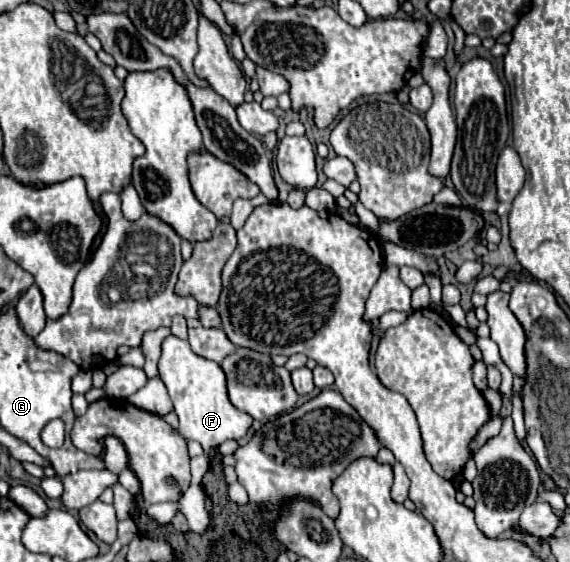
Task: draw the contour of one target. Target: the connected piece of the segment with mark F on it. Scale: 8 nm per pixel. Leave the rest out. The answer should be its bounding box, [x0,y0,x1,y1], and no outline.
[159,336,253,454]

